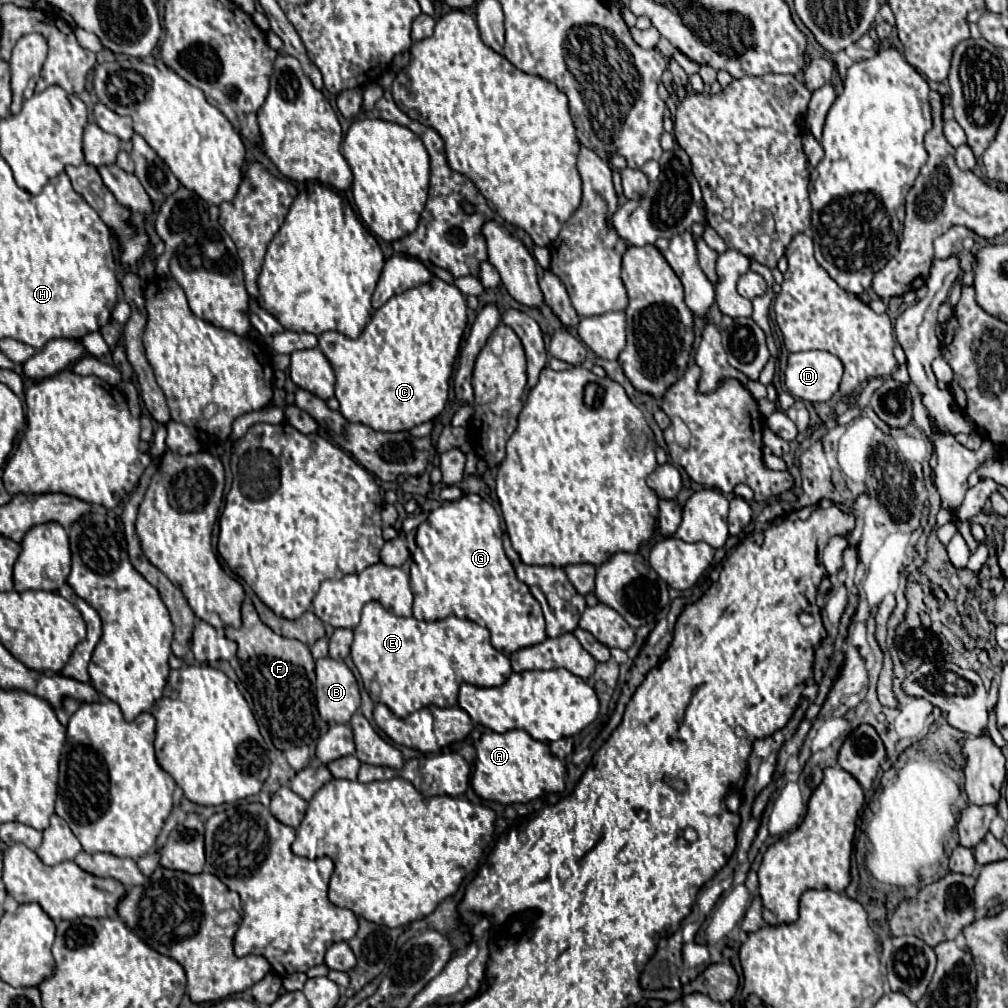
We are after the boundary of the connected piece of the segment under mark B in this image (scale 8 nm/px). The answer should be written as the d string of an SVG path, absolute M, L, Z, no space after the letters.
M319 659L315 664L315 700L323 721L349 723L359 709L359 687L349 667L339 659Z

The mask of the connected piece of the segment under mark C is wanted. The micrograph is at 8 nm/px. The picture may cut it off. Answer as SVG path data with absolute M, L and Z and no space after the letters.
M433 277L429 283L393 295L383 307L374 310L371 321L357 339L349 339L337 331L321 333L319 349L335 371L335 397L339 399L343 417L353 423L369 425L375 431L409 431L415 425L435 419L447 403L449 377L465 327L467 301L463 293L455 285Z

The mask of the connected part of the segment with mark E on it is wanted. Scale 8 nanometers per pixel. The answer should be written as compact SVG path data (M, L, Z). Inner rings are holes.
M371 601L363 607L361 623L353 629L353 633L355 639L351 643L351 657L363 679L365 689L375 704L385 703L401 719L429 705L457 705L457 691L463 681L477 687L497 687L503 685L505 677L513 673L509 659L497 649L493 649L493 645L489 643L489 631L477 623L471 623L469 619L445 617L441 621L421 623L415 617L397 617L389 613L381 603Z

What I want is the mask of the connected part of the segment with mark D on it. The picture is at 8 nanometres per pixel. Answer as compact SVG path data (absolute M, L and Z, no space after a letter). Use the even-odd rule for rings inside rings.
M825 351L791 353L785 369L785 385L797 399L821 403L839 391L843 365L839 357Z

